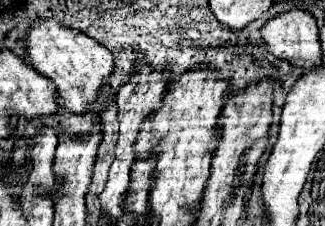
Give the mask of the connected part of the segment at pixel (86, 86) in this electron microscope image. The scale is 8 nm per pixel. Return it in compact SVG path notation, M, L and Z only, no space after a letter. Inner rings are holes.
M53 19L37 21L31 25L31 29L27 31L25 51L29 53L33 67L55 83L59 99L73 113L87 111L87 105L95 101L103 81L111 75L111 69L113 69L113 57L101 43Z

